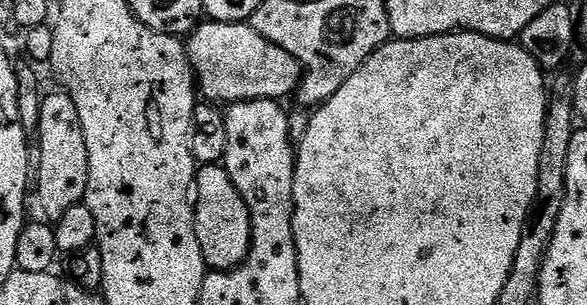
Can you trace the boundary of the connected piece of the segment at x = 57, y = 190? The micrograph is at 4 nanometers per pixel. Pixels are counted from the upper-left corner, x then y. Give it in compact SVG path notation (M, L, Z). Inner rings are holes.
M66 92L49 93L40 104L39 138L39 206L52 223L59 222L69 208L80 205L87 197L89 184L89 152L77 104Z

